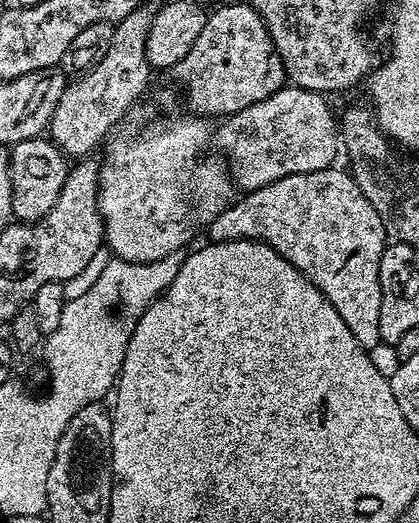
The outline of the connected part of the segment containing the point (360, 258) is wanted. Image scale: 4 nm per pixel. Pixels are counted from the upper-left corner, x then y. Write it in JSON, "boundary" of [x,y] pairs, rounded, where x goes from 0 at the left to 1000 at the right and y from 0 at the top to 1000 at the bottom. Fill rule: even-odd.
{"boundary":[[[792,315],[747,331],[699,331],[642,354],[616,358],[609,365],[573,371],[504,424],[499,457],[506,465],[613,457],[671,484],[671,491],[680,491],[690,507],[706,511],[780,570],[785,583],[804,591],[814,614],[833,621],[833,637],[842,637],[869,671],[881,673],[909,652],[902,623],[909,608],[905,509],[914,474],[928,459],[909,430],[909,415],[900,415],[900,400],[881,392],[871,369],[862,369],[852,346],[842,346],[835,325],[807,327],[804,321],[807,317]]]}

